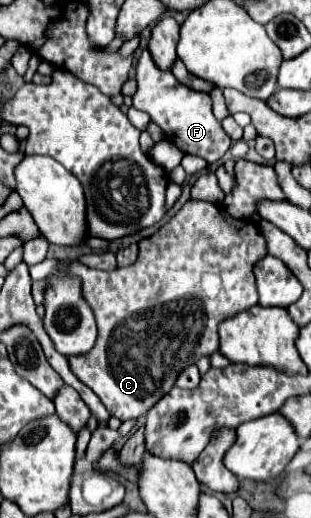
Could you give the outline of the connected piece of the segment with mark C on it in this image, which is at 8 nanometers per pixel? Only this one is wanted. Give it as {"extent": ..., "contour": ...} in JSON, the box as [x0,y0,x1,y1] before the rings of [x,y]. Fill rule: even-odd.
{"extent":[66,200,266,420],"contour":[[[202,200],[186,202],[154,236],[144,238],[134,264],[116,268],[112,272],[84,266],[82,262],[70,262],[66,274],[80,278],[82,296],[90,304],[98,329],[94,348],[86,354],[70,356],[70,370],[104,402],[108,412],[120,420],[140,420],[148,410],[174,386],[178,374],[196,364],[200,358],[218,352],[220,336],[218,324],[252,308],[258,302],[252,266],[266,256],[266,242],[258,226],[252,220],[230,218],[224,206]],[[216,274],[222,280],[220,290],[202,290],[202,278]],[[124,322],[124,346],[116,338],[120,336]]]}

